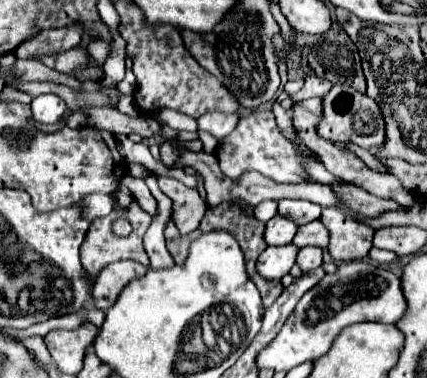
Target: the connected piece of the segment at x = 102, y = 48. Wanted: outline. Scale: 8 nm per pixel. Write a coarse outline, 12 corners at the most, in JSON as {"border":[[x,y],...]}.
{"border":[[92,40],[87,50],[102,67],[109,53],[108,43]]}

